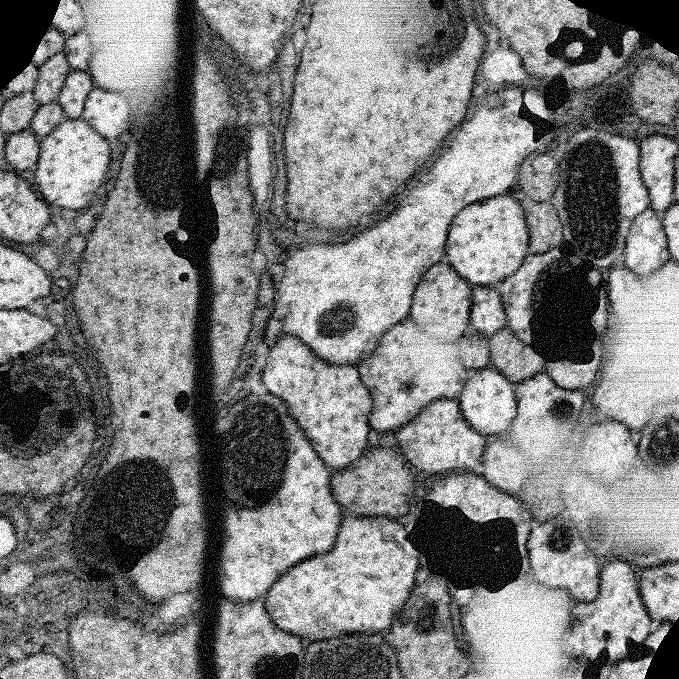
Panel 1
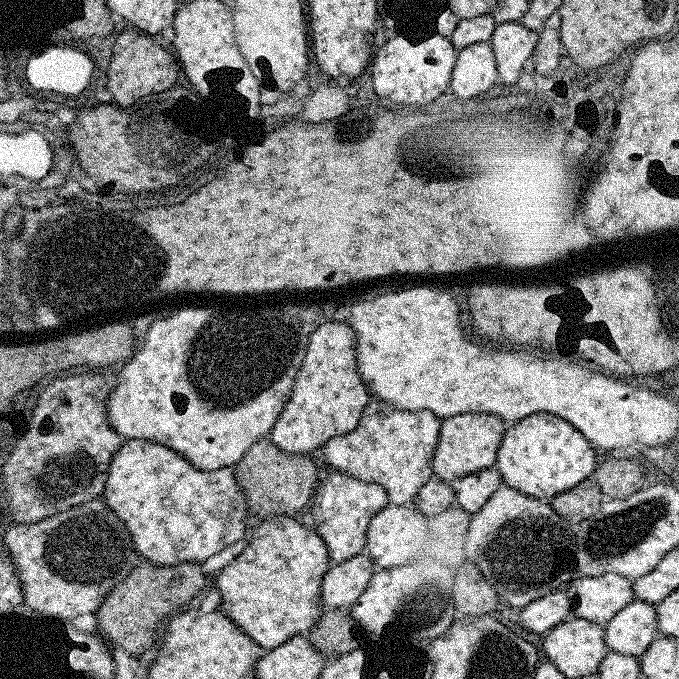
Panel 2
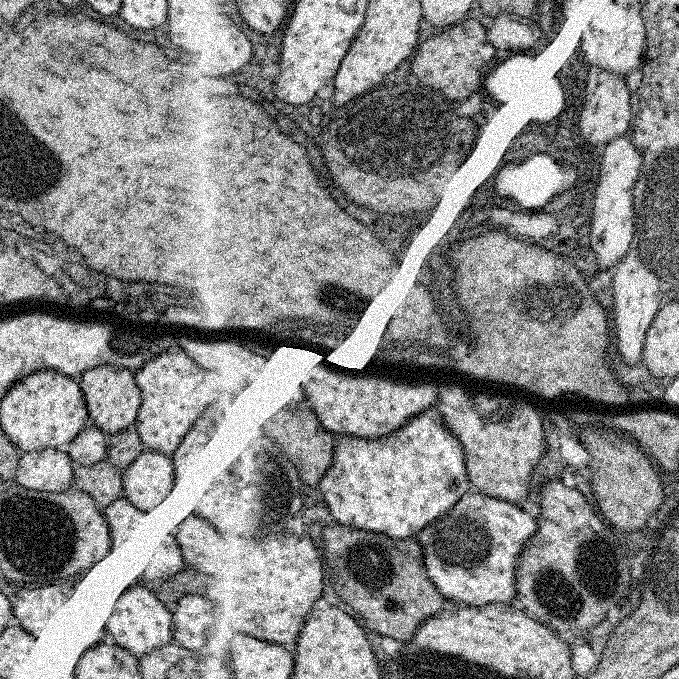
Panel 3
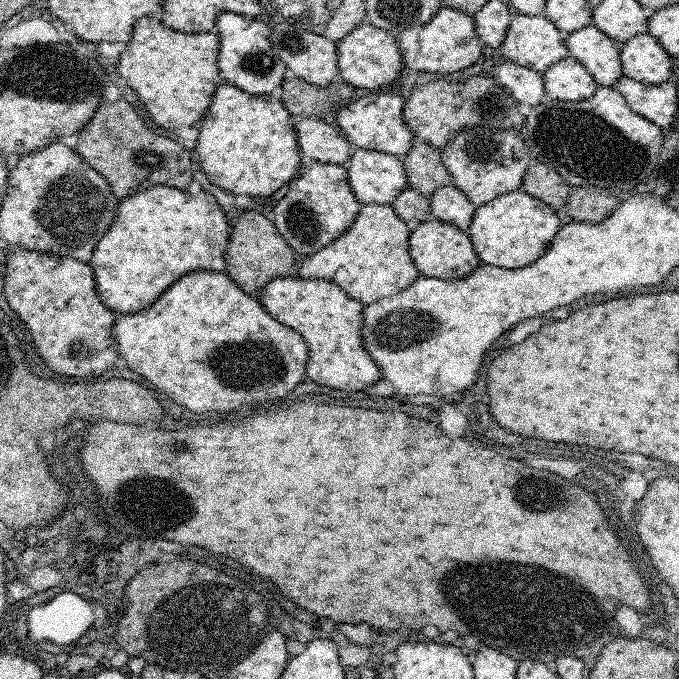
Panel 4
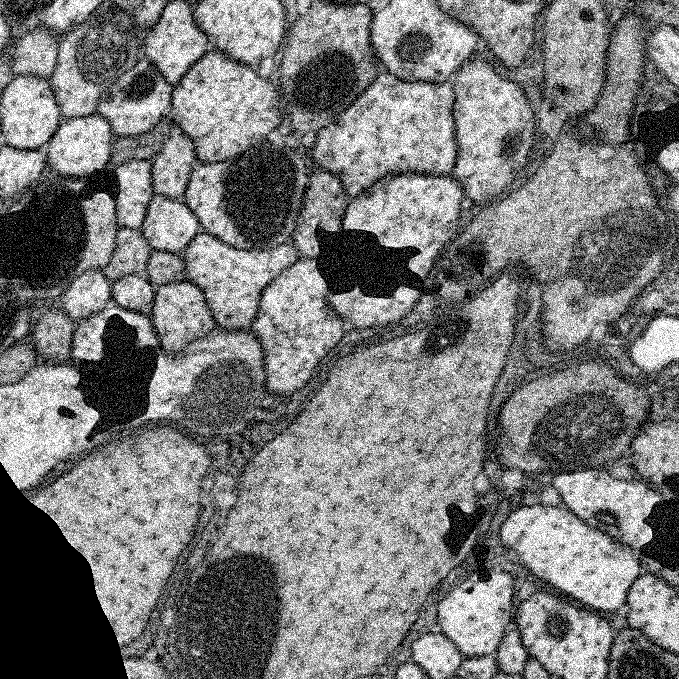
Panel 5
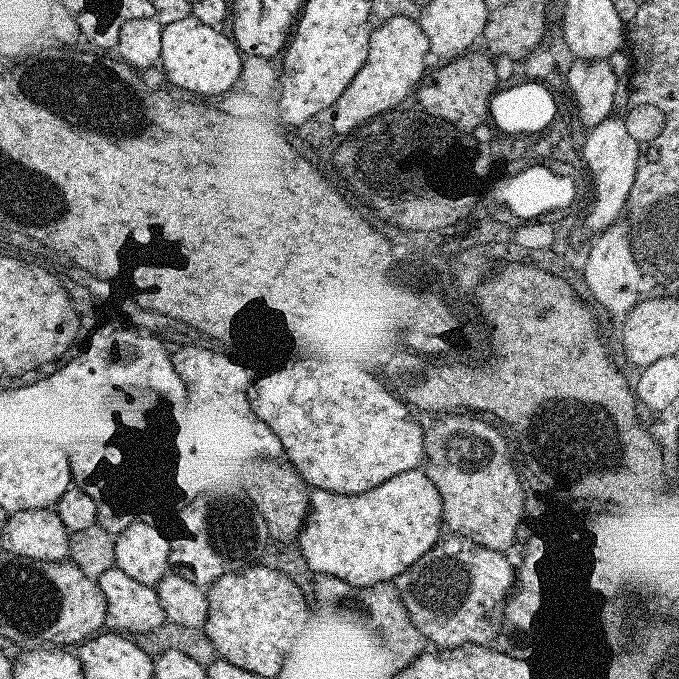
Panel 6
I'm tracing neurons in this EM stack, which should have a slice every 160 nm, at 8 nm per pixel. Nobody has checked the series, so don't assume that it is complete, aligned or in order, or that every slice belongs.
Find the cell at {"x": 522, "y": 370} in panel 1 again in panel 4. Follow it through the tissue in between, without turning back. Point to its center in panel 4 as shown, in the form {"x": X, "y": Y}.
{"x": 424, "y": 172}

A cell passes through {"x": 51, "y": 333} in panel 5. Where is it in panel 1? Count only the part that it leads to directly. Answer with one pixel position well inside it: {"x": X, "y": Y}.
{"x": 545, "y": 233}

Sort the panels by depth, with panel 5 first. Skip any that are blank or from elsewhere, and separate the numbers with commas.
5, 3, 6, 4, 1, 2

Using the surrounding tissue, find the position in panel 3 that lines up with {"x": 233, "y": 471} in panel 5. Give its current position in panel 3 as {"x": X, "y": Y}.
{"x": 50, "y": 271}

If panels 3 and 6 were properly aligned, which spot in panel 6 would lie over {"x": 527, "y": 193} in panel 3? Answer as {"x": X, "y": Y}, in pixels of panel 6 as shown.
{"x": 497, "y": 203}

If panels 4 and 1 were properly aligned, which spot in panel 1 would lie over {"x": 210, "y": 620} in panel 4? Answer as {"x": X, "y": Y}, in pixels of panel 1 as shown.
{"x": 52, "y": 385}

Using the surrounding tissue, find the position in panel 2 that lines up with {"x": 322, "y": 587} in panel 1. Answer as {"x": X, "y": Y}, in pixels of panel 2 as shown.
{"x": 175, "y": 475}

